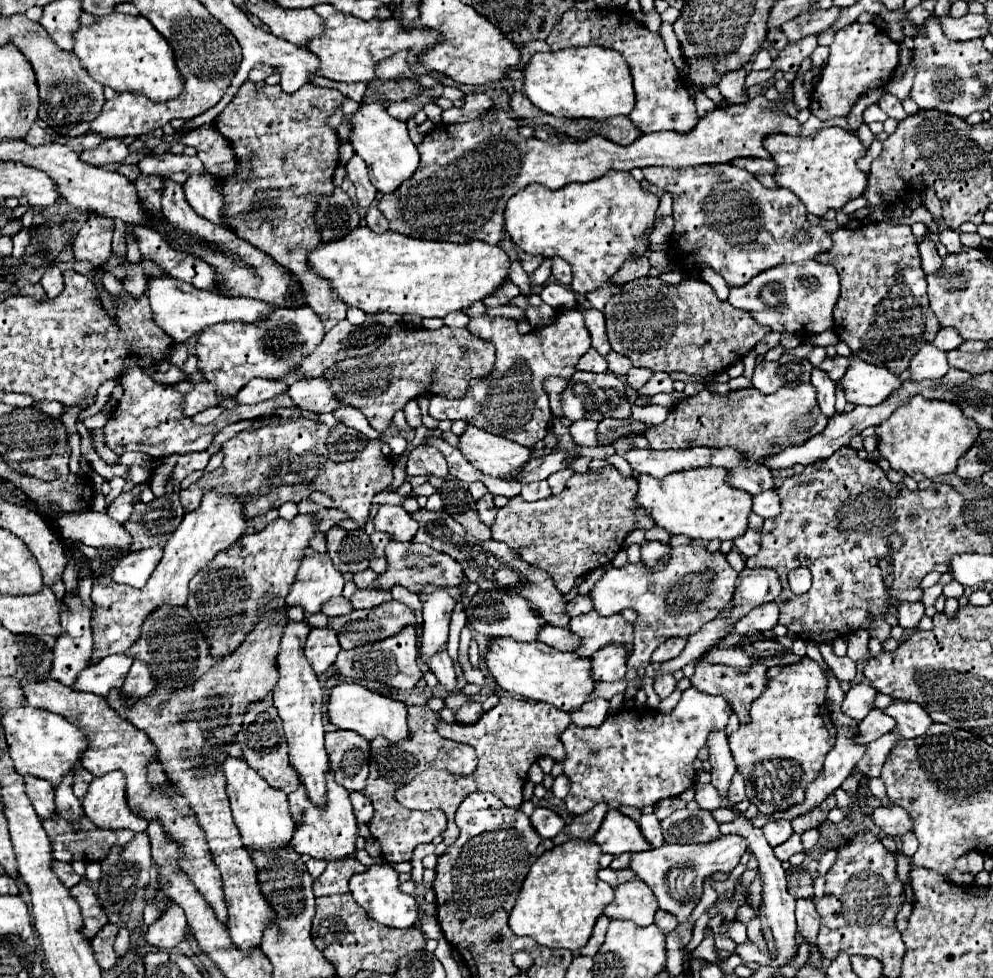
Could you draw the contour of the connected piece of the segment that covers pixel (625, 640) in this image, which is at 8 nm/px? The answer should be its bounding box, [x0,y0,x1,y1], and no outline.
[568,611,632,657]

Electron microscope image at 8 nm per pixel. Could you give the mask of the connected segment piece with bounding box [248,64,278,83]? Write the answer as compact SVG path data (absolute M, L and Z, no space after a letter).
M263 64L263 68L254 67L254 69L250 71L250 77L248 77L248 79L250 79L250 81L254 81L254 83L258 83L258 81L264 81L264 79L266 79L266 77L271 75L274 71L278 73L277 69L267 64Z

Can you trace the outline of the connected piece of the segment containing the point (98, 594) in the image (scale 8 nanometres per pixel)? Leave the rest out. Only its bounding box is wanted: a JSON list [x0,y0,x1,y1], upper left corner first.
[90,491,246,663]

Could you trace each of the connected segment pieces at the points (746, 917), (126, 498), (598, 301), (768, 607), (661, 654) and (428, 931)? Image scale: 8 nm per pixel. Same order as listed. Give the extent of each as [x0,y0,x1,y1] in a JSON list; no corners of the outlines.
[[736,903,760,926],[106,485,140,523],[586,283,616,309],[734,603,780,635],[652,639,684,663],[422,913,442,939]]

